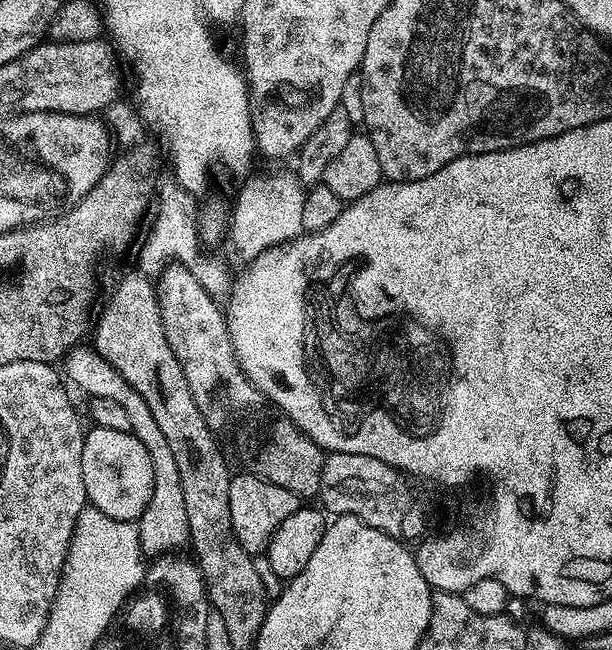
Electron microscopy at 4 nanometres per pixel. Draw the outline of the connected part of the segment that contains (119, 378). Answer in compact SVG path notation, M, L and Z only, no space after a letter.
M84 347L71 348L62 361L62 372L67 383L73 389L81 388L85 397L111 398L114 402L119 402L130 418L132 435L138 438L138 442L142 442L142 446L146 446L146 454L150 454L150 464L154 470L154 490L138 521L141 549L157 548L162 552L160 554L168 554L173 551L171 548L180 548L183 544L185 547L189 543L190 534L190 522L186 518L186 497L182 494L182 477L178 475L174 453L170 451L162 429L158 427L154 414L150 414L150 406L146 406L142 394L138 394L138 390L134 390L134 386L130 386L130 382L118 370L114 370L114 366L95 347Z

